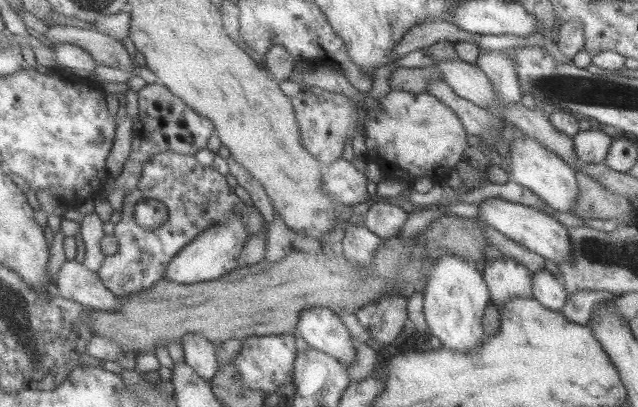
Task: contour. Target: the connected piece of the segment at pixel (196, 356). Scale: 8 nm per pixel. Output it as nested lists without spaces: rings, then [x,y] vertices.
[[[187,334],[181,343],[186,364],[189,364],[201,379],[211,384],[220,370],[217,345],[203,334]]]

